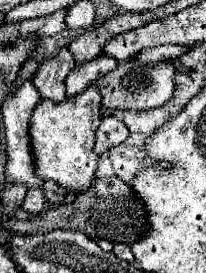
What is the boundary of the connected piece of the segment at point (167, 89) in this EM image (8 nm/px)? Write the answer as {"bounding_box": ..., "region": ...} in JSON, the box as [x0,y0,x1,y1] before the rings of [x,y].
{"bounding_box":[95,60,175,110],"region":[[[135,60],[119,62],[117,68],[105,74],[95,84],[103,94],[103,108],[127,108],[127,110],[151,110],[165,104],[173,94],[173,74],[175,68],[169,62],[157,62],[153,66],[139,66]]]}

